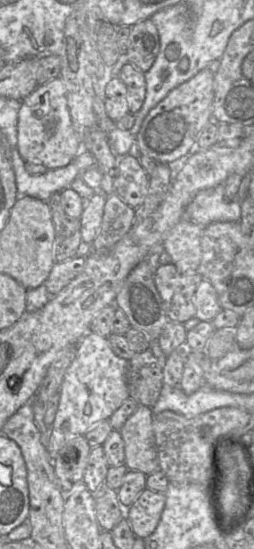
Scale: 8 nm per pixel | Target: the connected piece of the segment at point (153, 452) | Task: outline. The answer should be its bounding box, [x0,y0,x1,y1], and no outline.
[119,405,160,476]

